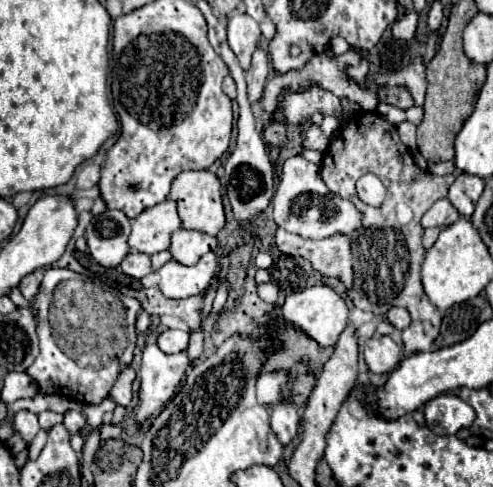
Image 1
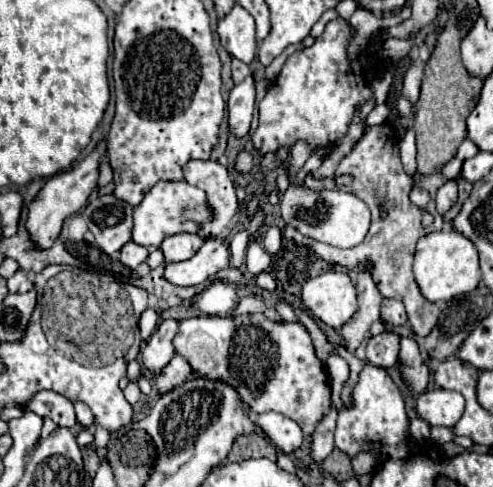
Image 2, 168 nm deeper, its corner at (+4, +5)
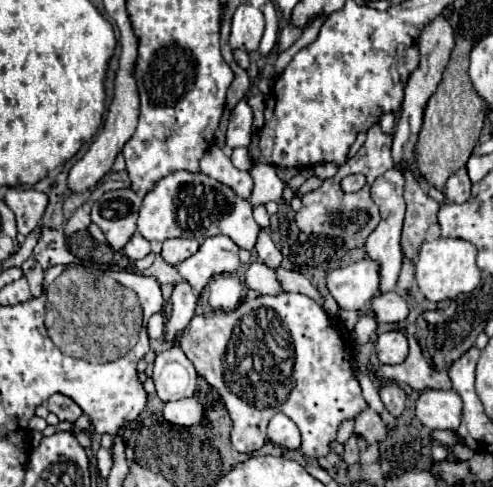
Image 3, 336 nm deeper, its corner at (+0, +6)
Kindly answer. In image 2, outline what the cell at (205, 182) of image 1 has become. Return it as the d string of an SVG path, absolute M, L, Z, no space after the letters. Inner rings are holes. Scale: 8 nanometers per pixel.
M191 160L183 166L183 176L185 180L191 184L191 186L197 186L205 192L205 200L207 200L207 206L211 208L211 214L213 218L209 222L203 222L199 226L199 232L197 236L201 236L203 240L207 238L219 238L224 241L230 241L232 236L237 232L230 232L231 224L235 222L235 225L242 225L242 230L245 229L245 224L240 221L241 218L238 214L239 201L235 196L235 186L229 178L229 172L227 168L223 168L219 162L213 162L213 160Z

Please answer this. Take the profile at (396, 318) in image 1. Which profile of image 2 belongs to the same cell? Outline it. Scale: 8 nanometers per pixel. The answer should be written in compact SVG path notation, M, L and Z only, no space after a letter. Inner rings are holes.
M385 298L385 300L381 302L381 320L383 320L387 326L393 326L393 328L405 324L405 322L407 322L407 312L405 312L403 302Z

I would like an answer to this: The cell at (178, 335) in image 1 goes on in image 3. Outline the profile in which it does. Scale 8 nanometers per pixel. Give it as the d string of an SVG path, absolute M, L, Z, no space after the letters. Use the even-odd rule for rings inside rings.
M283 291L279 295L261 295L257 299L243 299L233 311L195 315L181 333L179 347L187 353L197 373L221 395L233 421L231 445L239 453L249 455L261 449L267 439L267 423L275 413L285 413L301 431L301 453L311 459L325 457L331 451L329 445L335 441L339 425L345 419L355 419L369 407L353 371L353 351L351 347L347 351L341 329L317 301L301 293Z

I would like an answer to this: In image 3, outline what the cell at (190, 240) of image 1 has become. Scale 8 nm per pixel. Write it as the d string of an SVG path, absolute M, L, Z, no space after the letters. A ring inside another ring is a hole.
M167 239L167 241L163 243L161 257L163 257L169 265L179 265L179 263L183 263L187 257L191 257L197 249L199 249L199 241L195 241L195 239Z

